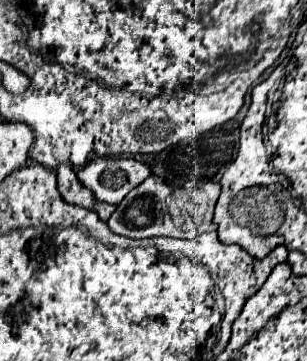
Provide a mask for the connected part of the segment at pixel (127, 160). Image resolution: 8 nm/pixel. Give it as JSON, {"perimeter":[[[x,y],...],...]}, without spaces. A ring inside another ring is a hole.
{"perimeter":[[[97,157],[79,173],[79,181],[93,193],[97,201],[119,205],[123,197],[151,175],[149,167],[131,157]]]}

